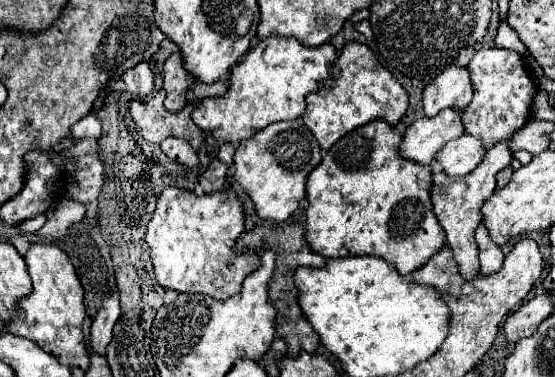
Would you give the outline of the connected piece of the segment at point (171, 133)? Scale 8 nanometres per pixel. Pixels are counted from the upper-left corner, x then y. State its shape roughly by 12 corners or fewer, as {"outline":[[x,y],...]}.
{"outline":[[160,89],[130,103],[130,115],[146,141],[168,137],[202,147],[202,129],[190,117],[192,105],[170,113]]}

